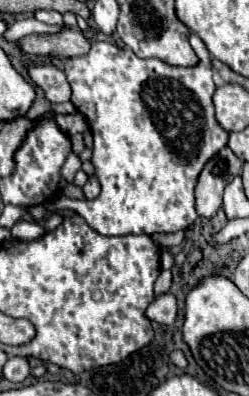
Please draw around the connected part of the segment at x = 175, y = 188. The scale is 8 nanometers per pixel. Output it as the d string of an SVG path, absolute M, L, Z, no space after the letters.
M191 34L191 46L199 56L199 64L193 68L169 66L157 58L141 60L131 48L119 48L109 42L93 42L89 52L65 60L63 72L71 84L71 102L79 114L85 116L93 132L93 156L95 176L101 184L97 200L71 200L59 194L45 202L47 212L73 210L85 218L85 222L103 236L127 236L127 234L159 234L177 232L189 228L195 218L195 184L199 172L207 160L227 146L229 134L217 124L211 96L215 92L213 70L209 62L209 50L197 34Z

